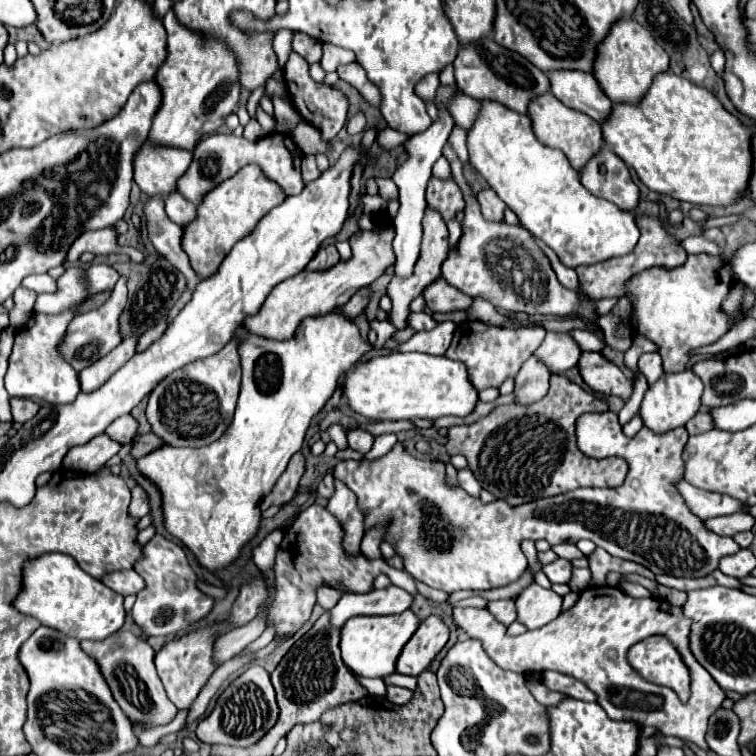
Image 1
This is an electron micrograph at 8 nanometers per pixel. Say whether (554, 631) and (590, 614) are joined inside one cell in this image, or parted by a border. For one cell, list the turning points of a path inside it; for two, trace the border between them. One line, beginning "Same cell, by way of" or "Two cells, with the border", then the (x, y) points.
Same cell, by way of (573, 628)

